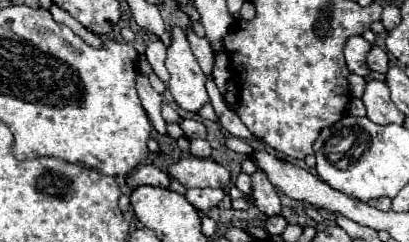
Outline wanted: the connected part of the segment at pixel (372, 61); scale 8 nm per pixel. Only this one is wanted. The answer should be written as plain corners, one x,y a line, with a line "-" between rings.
372,47
366,55
366,63
370,67
370,71
378,71
378,73
386,73
388,69
388,55
384,49
380,47

